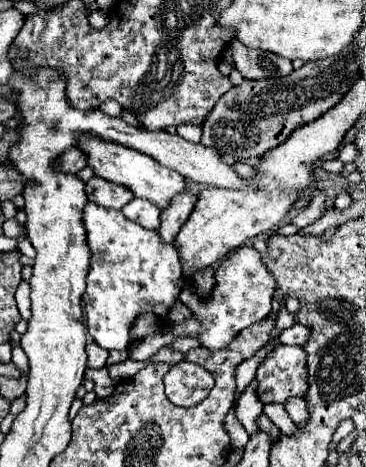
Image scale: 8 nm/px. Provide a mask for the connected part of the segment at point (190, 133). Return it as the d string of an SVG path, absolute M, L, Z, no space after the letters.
M178 126L176 132L180 132L182 138L192 140L192 142L200 142L200 136L202 136L202 128L200 126Z

